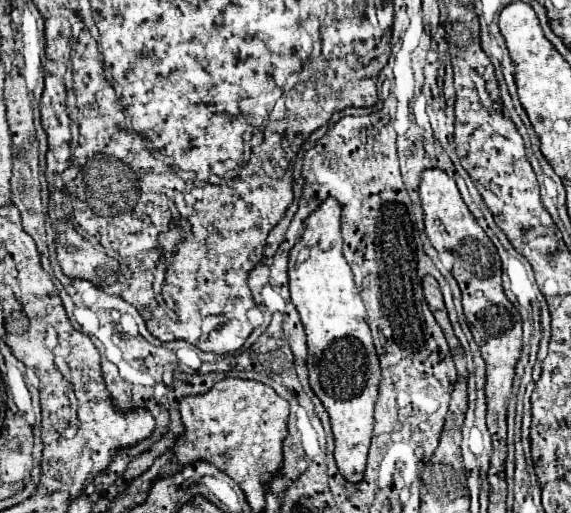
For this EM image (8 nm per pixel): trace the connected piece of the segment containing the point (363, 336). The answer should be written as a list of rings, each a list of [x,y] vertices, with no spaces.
[[[326,198],[304,220],[304,234],[290,250],[288,276],[290,296],[308,338],[310,386],[330,414],[338,470],[348,482],[360,482],[366,470],[374,404],[382,374],[366,322],[364,302],[356,290],[352,270],[342,254],[340,206],[334,198]]]

